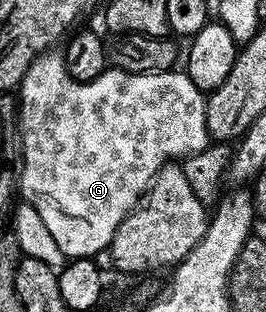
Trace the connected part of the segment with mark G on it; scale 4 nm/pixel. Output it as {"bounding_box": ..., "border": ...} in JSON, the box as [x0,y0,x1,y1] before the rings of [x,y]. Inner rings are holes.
{"bounding_box":[20,52,212,260],"border":[[[47,52],[22,77],[20,93],[20,194],[22,190],[23,199],[40,212],[40,220],[70,260],[103,253],[118,225],[150,189],[158,169],[171,160],[199,154],[212,142],[206,128],[207,95],[177,69],[129,74],[106,68],[91,82],[77,82],[66,71],[63,55]]]}

